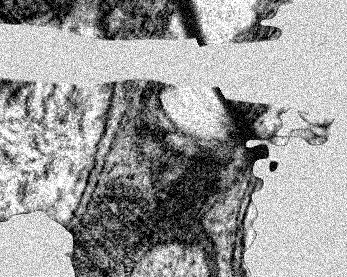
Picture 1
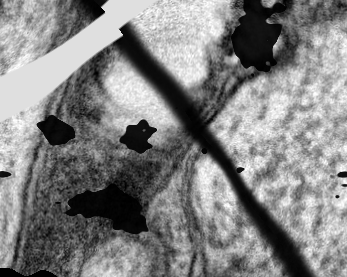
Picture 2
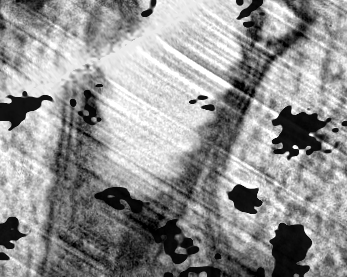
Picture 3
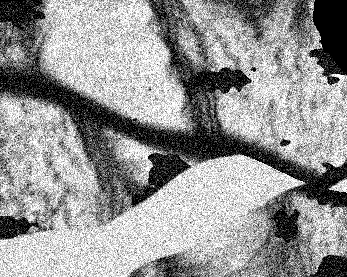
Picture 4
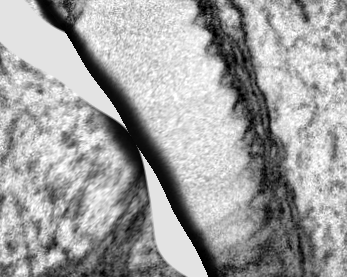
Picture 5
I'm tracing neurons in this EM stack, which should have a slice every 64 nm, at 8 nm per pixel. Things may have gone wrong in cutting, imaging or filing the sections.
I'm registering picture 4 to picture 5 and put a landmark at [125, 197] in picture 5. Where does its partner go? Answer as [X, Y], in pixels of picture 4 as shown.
[96, 211]

